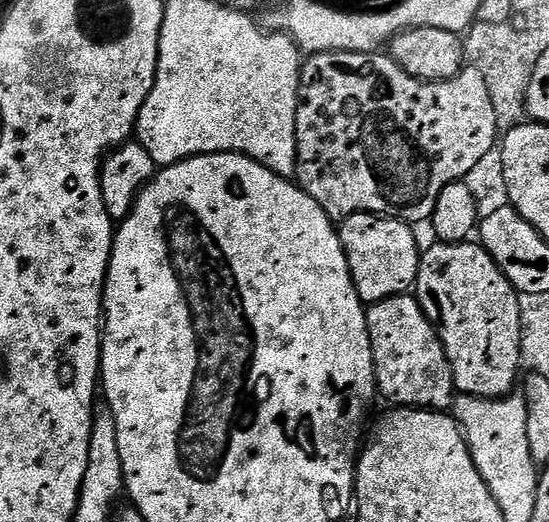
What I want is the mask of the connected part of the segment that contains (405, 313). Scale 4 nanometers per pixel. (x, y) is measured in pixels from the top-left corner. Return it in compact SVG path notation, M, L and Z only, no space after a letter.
M413 294L393 295L379 303L371 303L366 307L366 324L372 341L372 357L374 358L374 382L379 396L382 395L395 408L416 407L432 411L449 412L454 406L456 392L454 378L448 357L444 353L444 345L440 341L438 331L430 318L424 314Z

